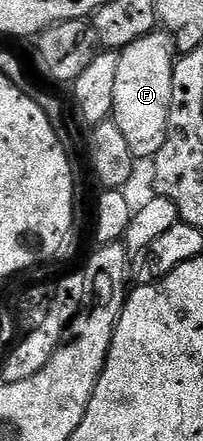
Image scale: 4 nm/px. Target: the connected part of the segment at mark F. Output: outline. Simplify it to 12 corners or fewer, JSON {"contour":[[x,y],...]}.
{"contour":[[163,31],[119,50],[111,120],[135,158],[166,143],[174,56]]}

